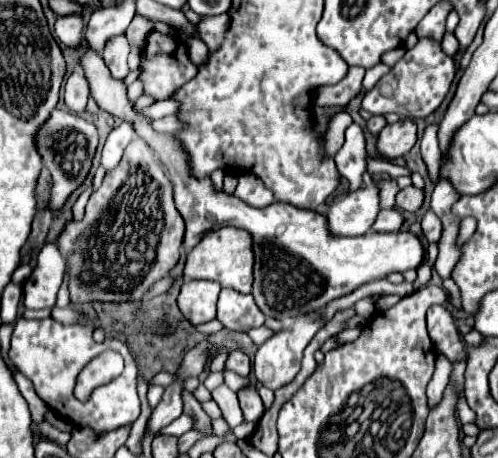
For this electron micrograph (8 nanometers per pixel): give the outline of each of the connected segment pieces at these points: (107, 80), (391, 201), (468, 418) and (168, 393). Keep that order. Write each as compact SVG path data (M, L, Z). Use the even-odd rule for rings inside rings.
M87 50L87 54L81 56L81 64L85 70L85 76L89 80L91 86L91 96L95 98L95 102L99 104L101 110L113 114L115 118L121 120L131 120L135 124L137 134L159 154L159 158L163 160L163 164L169 170L171 182L173 182L173 190L175 190L175 204L177 210L181 212L183 220L185 220L185 238L183 238L183 250L191 252L191 248L195 248L195 244L199 244L199 240L213 228L219 226L237 226L243 228L247 232L251 232L253 236L253 250L255 250L255 282L253 282L253 296L255 302L259 306L259 310L265 316L277 318L277 320L291 320L295 316L307 316L313 312L323 310L331 300L341 298L349 292L353 292L355 288L359 288L361 284L379 280L379 278L387 278L393 272L407 272L407 270L415 270L423 264L425 260L425 246L421 242L419 236L415 236L411 230L397 230L397 232L365 232L361 236L337 236L329 230L329 222L327 216L319 214L317 210L309 210L309 208L297 208L293 204L281 204L281 202L273 202L265 208L253 208L247 202L239 200L237 196L229 196L225 192L215 192L211 180L191 180L189 168L187 168L187 156L183 152L183 148L179 146L179 142L171 136L171 134L155 134L153 128L149 126L149 120L141 118L135 110L133 104L127 100L125 96L125 84L123 80L115 80L111 76L111 72L105 68L105 62L99 54Z
M395 180L389 182L377 182L381 188L381 208L393 208L395 206L395 194L399 192L399 186Z
M459 393L459 402L456 406L456 414L461 424L475 423L476 414L469 408L464 393Z
M179 382L169 384L169 386L165 388L163 400L161 400L159 406L151 412L151 416L149 416L149 420L147 420L147 426L145 426L145 432L159 434L161 428L165 428L167 424L171 424L177 416L181 416L181 412L183 412L181 390L183 390L183 386L181 386Z

